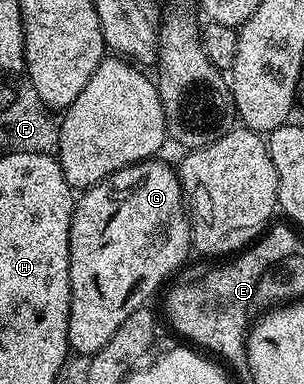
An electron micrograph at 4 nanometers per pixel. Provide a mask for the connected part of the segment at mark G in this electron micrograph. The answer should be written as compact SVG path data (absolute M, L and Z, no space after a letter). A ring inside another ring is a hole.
M161 158L143 159L141 163L133 163L116 173L112 173L107 179L102 179L95 187L87 187L81 192L80 198L74 204L74 216L70 226L70 324L68 325L68 341L70 351L79 351L83 357L95 355L108 341L112 341L112 333L128 321L132 313L139 311L141 307L147 306L150 298L158 291L158 286L169 277L170 274L177 272L185 261L186 254L191 254L192 244L190 242L190 220L186 204L182 198L182 186L178 180L177 170L173 166L169 167L166 163L161 163Z

